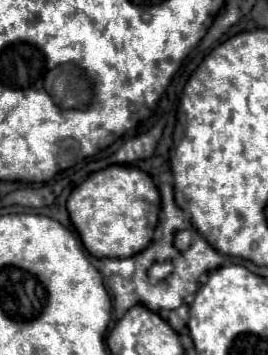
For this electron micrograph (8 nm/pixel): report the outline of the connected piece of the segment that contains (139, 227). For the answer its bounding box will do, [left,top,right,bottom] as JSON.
[68,165,160,257]

